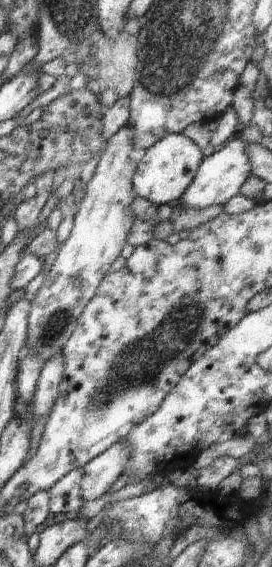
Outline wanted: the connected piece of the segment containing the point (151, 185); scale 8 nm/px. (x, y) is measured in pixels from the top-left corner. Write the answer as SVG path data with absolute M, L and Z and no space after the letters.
M183 133L167 134L151 147L137 164L133 176L134 194L143 199L159 204L174 204L195 179L199 164L203 161L202 150L192 139Z

